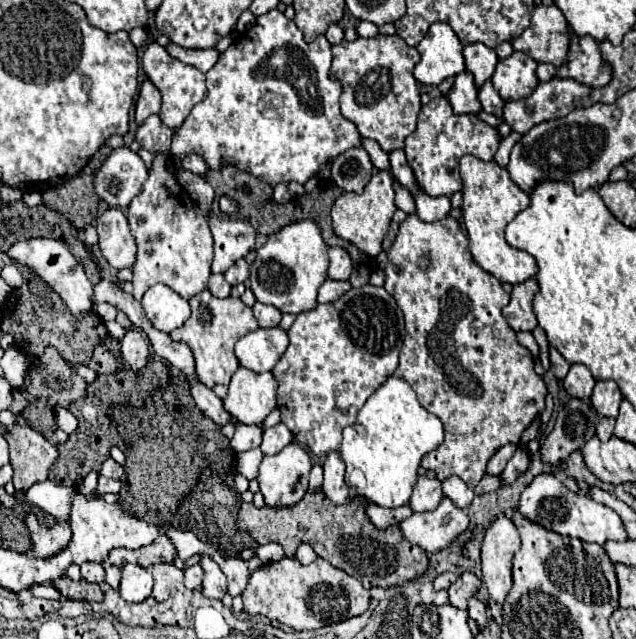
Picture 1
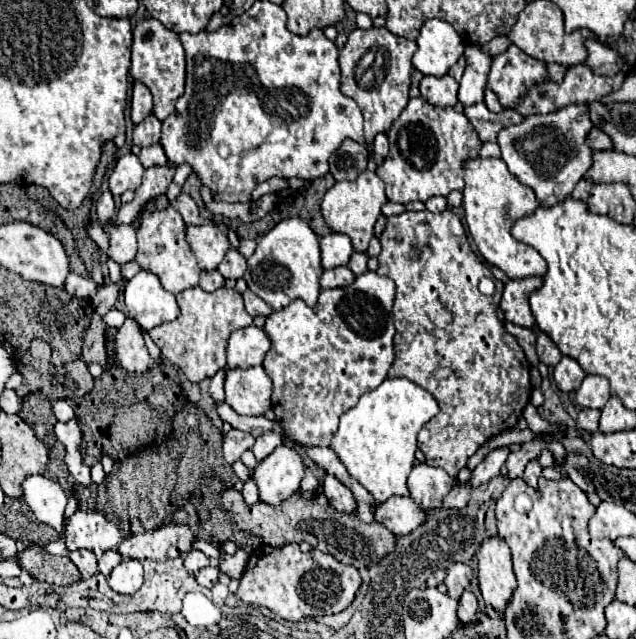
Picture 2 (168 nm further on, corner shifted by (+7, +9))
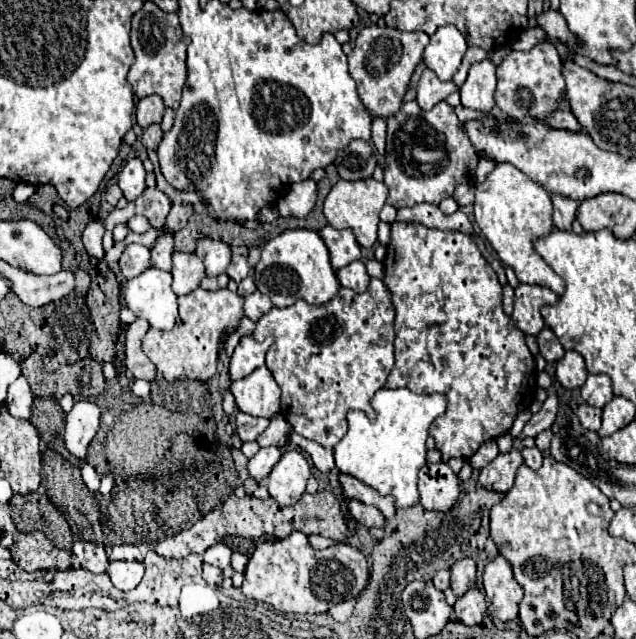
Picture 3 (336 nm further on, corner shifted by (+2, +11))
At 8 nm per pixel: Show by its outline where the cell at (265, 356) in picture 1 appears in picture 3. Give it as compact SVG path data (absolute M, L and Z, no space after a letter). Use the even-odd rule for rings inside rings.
M242 336L232 358L230 358L230 378L238 380L252 374L256 368L264 366L268 352L268 342L256 342L254 336Z

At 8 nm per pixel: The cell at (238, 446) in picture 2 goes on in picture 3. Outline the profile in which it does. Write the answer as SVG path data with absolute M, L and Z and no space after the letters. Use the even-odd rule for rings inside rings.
M276 416L276 418L272 418L270 426L256 438L256 442L258 442L260 446L272 446L272 444L284 446L284 442L286 442L290 430L292 430L290 424L288 424L284 418Z

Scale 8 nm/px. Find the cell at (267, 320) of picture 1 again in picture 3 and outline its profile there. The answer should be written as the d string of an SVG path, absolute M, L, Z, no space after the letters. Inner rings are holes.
M254 292L254 294L250 294L248 298L246 298L246 302L244 302L244 314L250 318L250 320L260 320L266 312L270 312L270 308L272 308L272 302L270 302L270 298L266 296L266 294L262 294L262 292Z

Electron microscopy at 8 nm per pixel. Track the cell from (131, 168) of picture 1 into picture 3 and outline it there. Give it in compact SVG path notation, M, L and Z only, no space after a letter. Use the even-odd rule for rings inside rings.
M140 158L128 160L126 166L118 172L118 186L130 202L136 200L144 192L144 188L146 188L144 180L146 180L146 170L144 170Z

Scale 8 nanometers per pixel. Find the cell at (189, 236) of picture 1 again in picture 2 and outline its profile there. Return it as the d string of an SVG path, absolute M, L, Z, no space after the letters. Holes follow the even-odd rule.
M171 206L165 210L155 212L141 212L141 226L137 228L137 240L139 240L139 252L137 262L159 276L165 290L171 294L179 294L185 288L193 288L199 282L199 266L197 260L185 242L185 222L177 210Z

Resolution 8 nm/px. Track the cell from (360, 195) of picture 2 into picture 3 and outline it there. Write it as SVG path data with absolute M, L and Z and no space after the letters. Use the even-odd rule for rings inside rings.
M366 178L366 180L338 180L332 190L328 192L326 200L324 200L324 216L328 220L330 226L334 226L336 230L342 228L350 228L356 234L356 240L362 248L372 248L376 242L376 232L378 232L378 224L380 224L380 210L386 204L386 196L388 196L388 188L384 182L378 182L374 178Z

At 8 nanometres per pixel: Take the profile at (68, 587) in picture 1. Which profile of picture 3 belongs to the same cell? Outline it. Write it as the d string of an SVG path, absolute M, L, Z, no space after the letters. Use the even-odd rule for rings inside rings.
M42 532L16 534L16 544L10 548L12 560L26 572L34 570L70 570L72 552L58 550Z

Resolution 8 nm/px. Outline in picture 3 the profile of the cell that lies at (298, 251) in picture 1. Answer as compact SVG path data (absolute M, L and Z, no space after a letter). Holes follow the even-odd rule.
M306 228L284 230L280 236L268 240L262 248L262 256L254 272L256 288L262 294L270 296L272 304L278 308L292 306L300 298L308 304L324 304L332 300L340 290L324 240L316 232Z

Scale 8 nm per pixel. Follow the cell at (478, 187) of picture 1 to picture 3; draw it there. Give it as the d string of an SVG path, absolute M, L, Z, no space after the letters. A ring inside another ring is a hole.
M504 162L486 176L484 182L476 184L474 218L480 226L484 238L490 242L498 258L516 272L516 278L524 284L540 284L552 288L558 296L564 292L564 280L544 262L544 258L534 250L532 240L536 236L546 236L552 230L552 202L546 188L530 180L516 166Z

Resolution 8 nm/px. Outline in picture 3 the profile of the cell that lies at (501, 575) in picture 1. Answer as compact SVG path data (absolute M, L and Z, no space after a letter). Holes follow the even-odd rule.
M498 554L486 564L484 590L502 622L518 618L518 604L524 592L522 586L514 580L510 562L502 554Z

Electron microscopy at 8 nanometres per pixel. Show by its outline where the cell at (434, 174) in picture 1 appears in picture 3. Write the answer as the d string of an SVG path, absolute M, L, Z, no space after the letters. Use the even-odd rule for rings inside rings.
M406 102L402 110L386 120L386 164L384 184L388 186L388 204L396 208L416 206L422 202L438 204L452 196L454 188L462 182L474 184L474 172L478 152L468 140L464 122L458 120L454 108L448 102L438 102L432 110L422 110L416 102Z

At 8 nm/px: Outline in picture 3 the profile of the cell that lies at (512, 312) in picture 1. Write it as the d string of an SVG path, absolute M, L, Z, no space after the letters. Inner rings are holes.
M518 284L514 290L514 312L512 320L524 334L538 334L544 328L544 320L540 316L540 308L544 304L554 304L558 296L538 284Z

